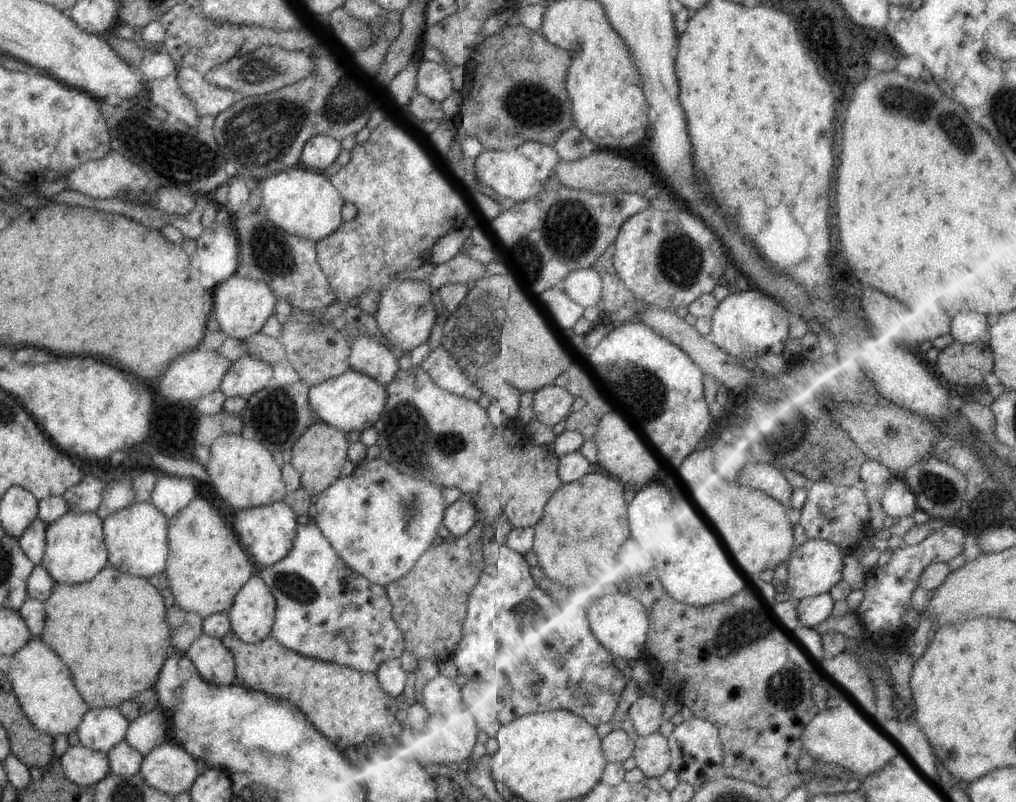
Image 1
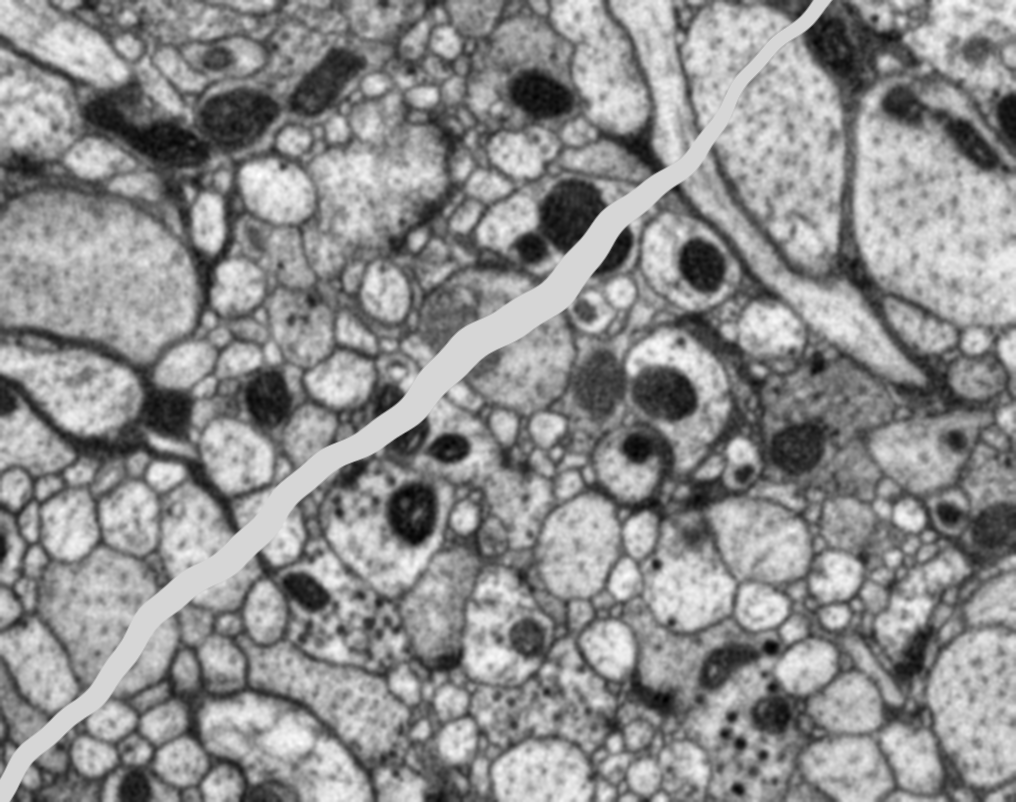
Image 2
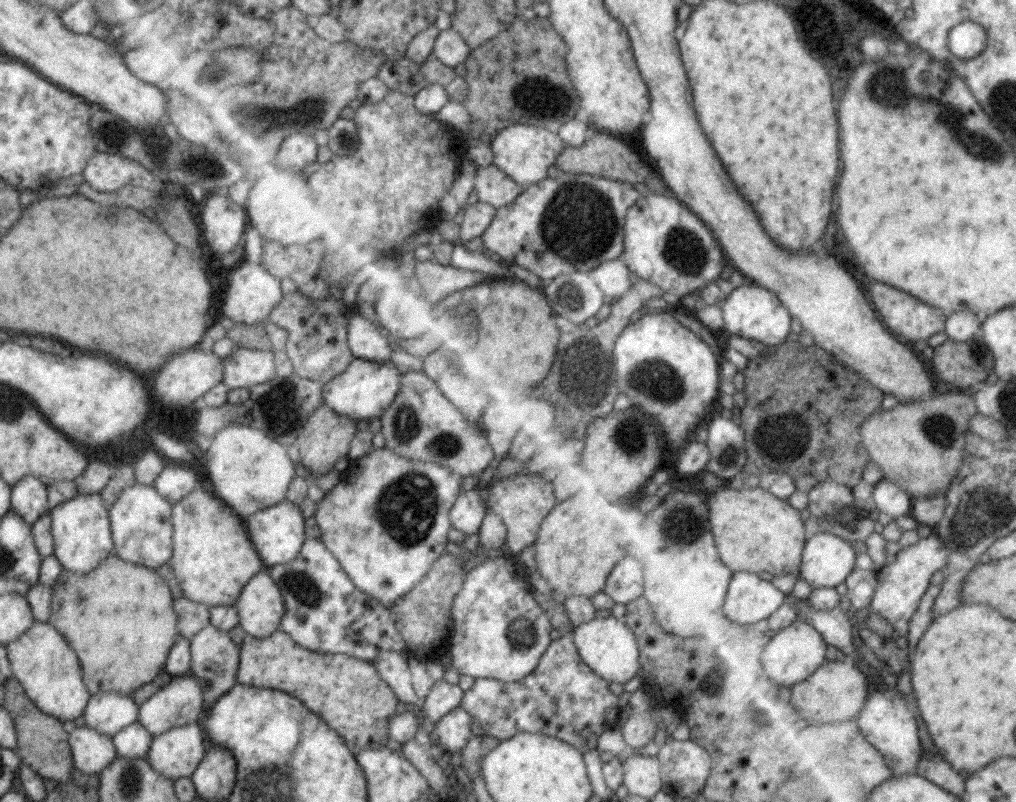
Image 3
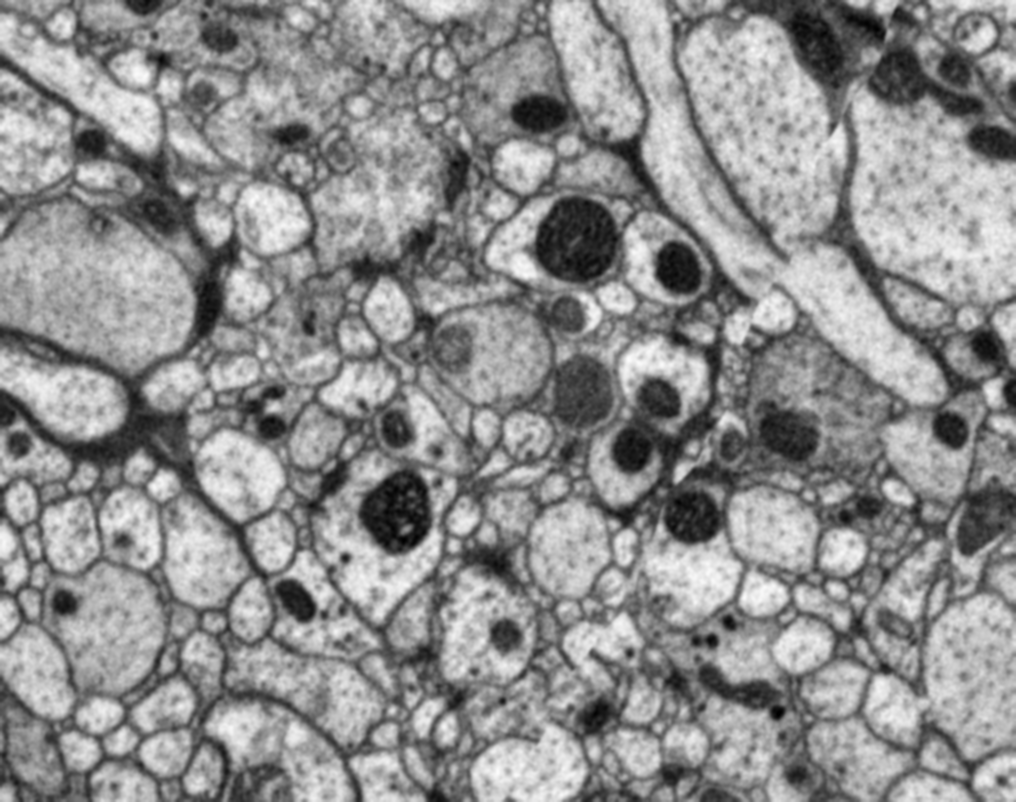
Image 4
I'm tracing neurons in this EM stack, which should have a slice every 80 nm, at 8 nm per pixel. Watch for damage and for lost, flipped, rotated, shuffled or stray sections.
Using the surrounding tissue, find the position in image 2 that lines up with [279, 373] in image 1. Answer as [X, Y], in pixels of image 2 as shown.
[269, 358]

